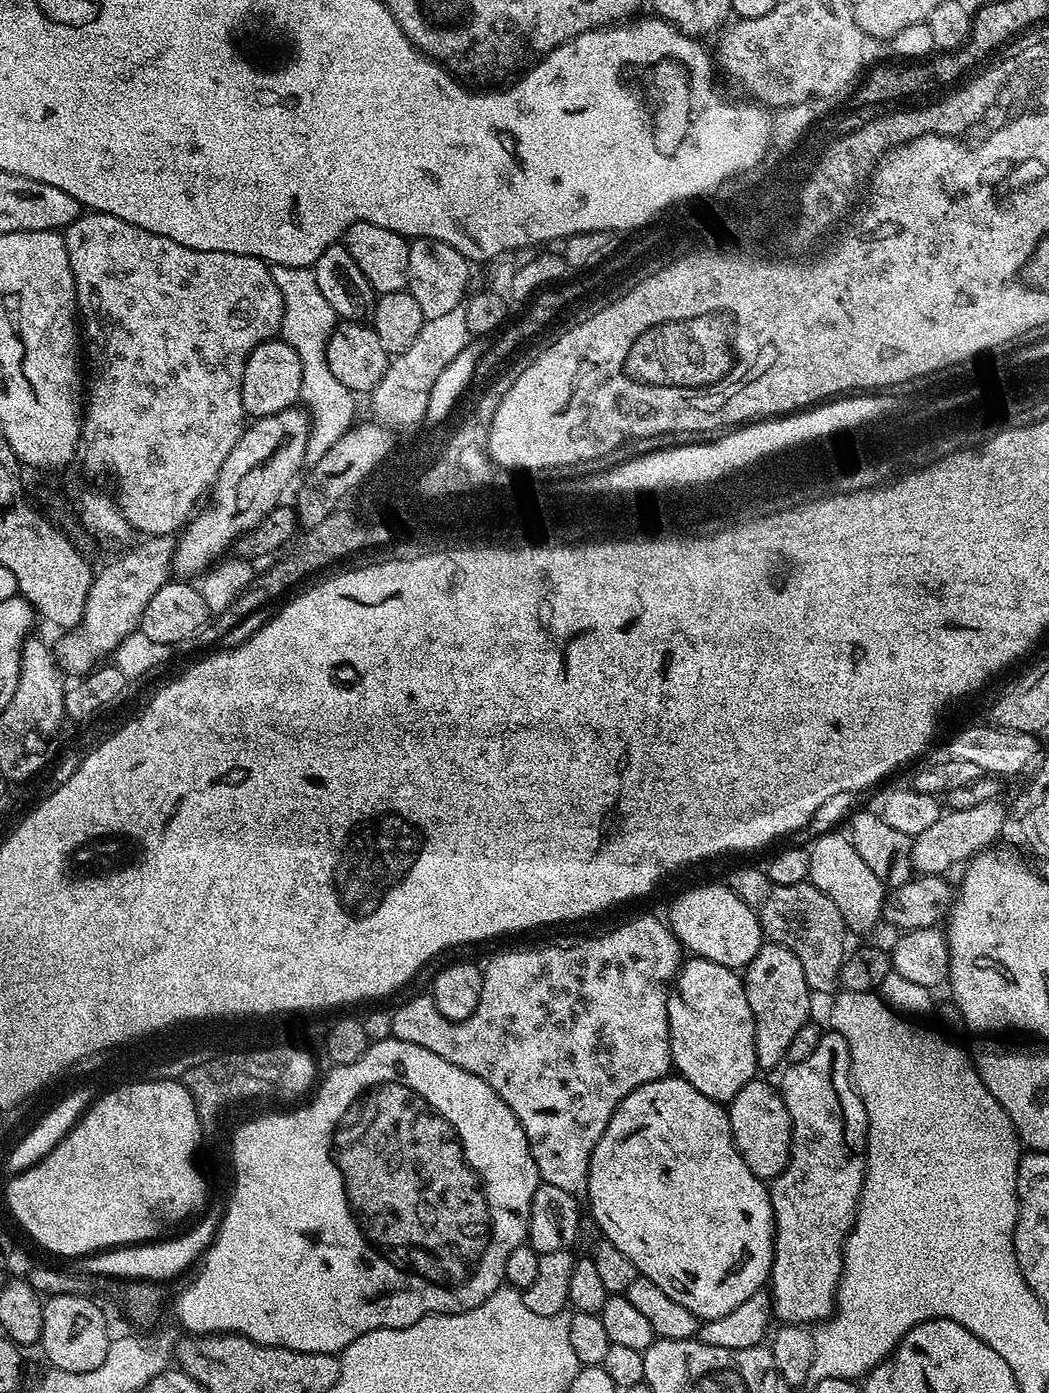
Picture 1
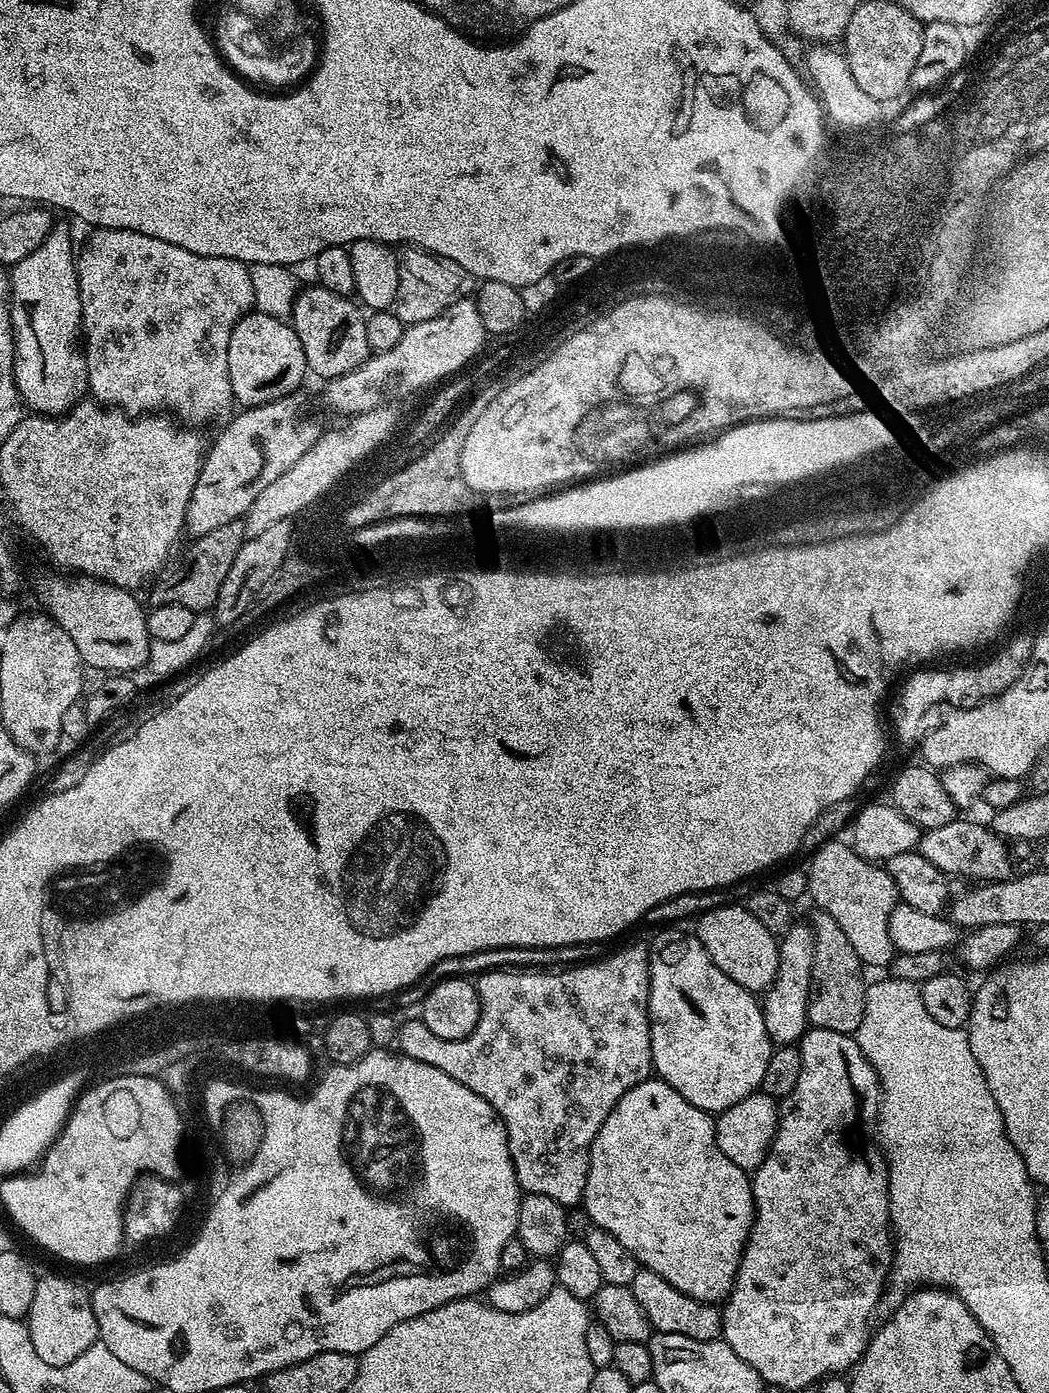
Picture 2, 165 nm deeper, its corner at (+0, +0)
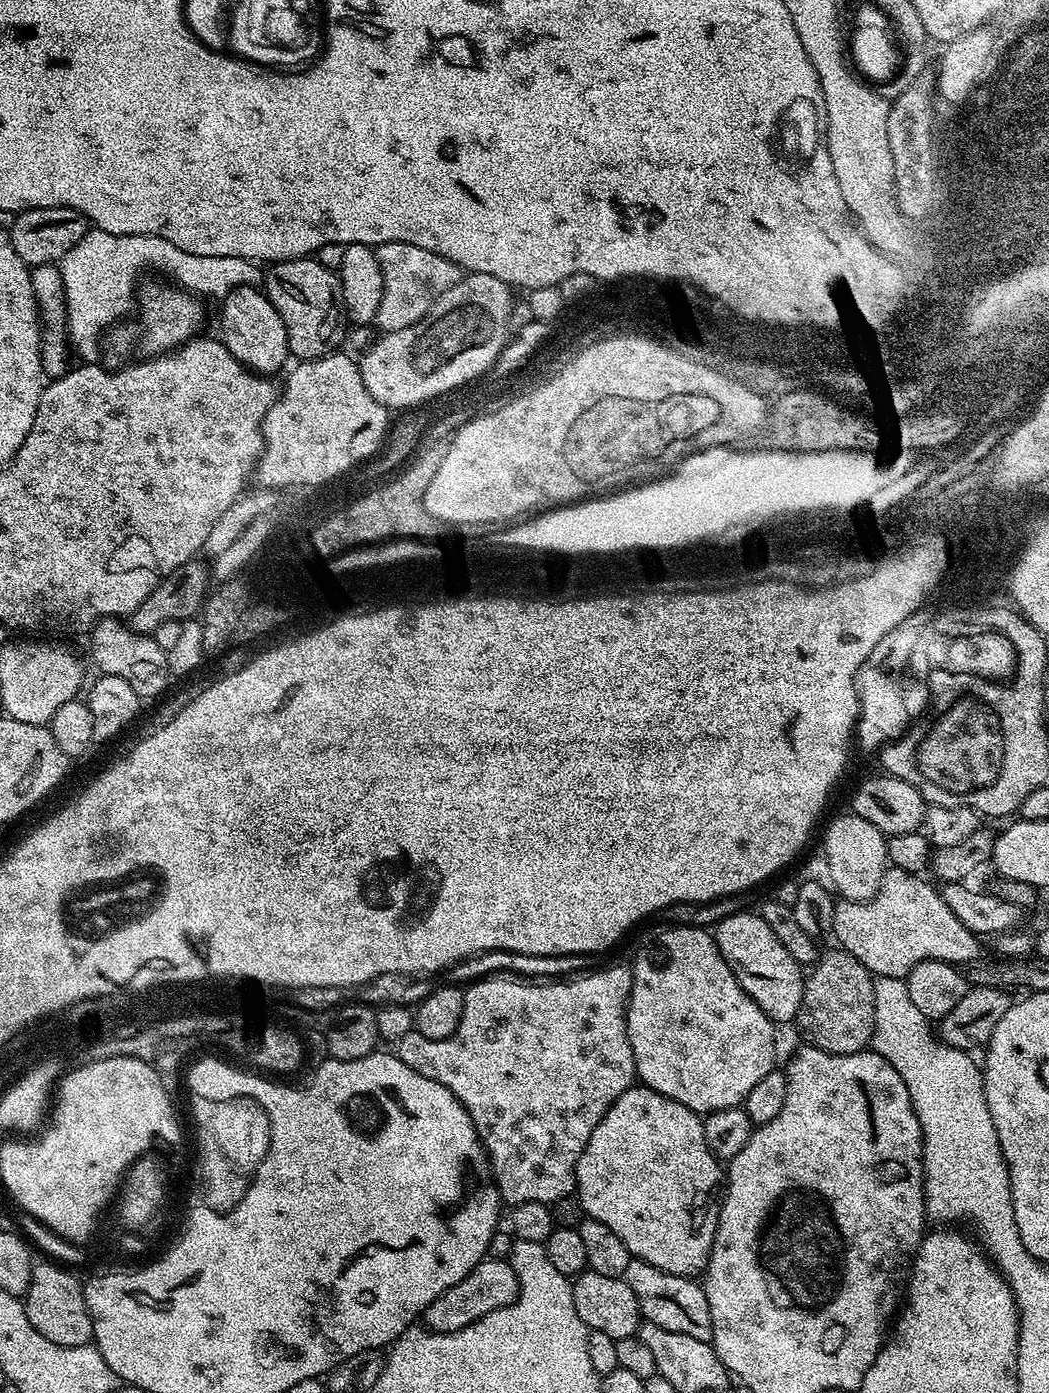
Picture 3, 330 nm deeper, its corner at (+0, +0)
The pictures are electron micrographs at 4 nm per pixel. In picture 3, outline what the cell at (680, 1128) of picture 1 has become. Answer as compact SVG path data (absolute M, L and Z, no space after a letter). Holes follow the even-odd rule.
M633 1086L627 1088L620 1095L618 1102L614 1102L614 1106L610 1106L610 1110L606 1110L602 1122L598 1122L598 1126L594 1126L594 1134L590 1134L590 1142L586 1142L586 1150L582 1150L582 1154L578 1158L575 1195L580 1196L580 1204L584 1207L583 1215L587 1219L597 1220L610 1226L610 1230L614 1230L614 1234L618 1234L618 1238L622 1238L622 1243L626 1245L626 1250L632 1257L650 1262L650 1266L658 1266L658 1270L666 1270L670 1274L696 1278L707 1268L708 1255L712 1253L712 1239L716 1233L716 1217L720 1215L718 1189L721 1184L722 1164L706 1146L703 1119L686 1106L682 1106L682 1102L666 1098L647 1086Z

